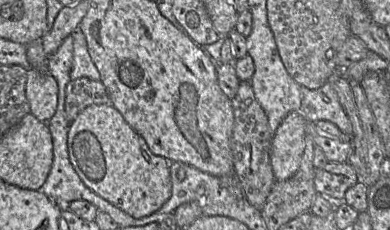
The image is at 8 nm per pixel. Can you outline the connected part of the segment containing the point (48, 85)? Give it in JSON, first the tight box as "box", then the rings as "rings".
{"box":[25,69,58,123],"rings":[[[27,69],[25,95],[30,114],[39,121],[48,123],[54,116],[58,105],[58,84],[49,71]]]}

